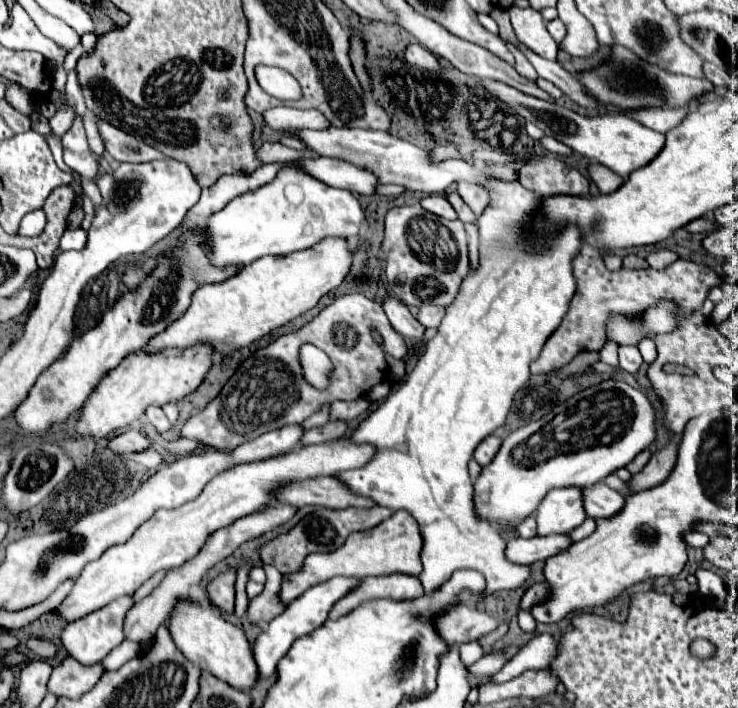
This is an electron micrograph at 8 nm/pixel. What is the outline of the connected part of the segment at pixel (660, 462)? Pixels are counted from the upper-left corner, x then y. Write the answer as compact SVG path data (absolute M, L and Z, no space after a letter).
M674 434L672 440L662 450L656 450L652 454L652 458L646 464L646 468L642 470L642 474L632 476L632 482L628 486L634 492L640 492L640 490L648 490L648 488L654 488L654 486L662 484L676 464L678 444L680 444L680 434Z

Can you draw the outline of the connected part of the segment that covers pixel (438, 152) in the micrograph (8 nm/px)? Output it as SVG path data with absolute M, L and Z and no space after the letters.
M446 142L446 144L438 144L430 150L430 156L432 156L432 162L442 162L442 160L450 160L450 158L456 158L456 160L464 160L462 154L458 152L458 148L452 144L452 142Z

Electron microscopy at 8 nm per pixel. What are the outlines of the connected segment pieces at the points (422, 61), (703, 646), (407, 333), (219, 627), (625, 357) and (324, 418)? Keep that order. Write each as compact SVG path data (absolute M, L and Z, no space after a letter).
M410 44L408 46L406 62L412 64L412 66L418 66L422 70L440 70L440 64L434 58L434 54L430 54L424 46L418 46L418 44Z
M694 640L692 646L690 646L690 652L696 656L696 658L710 658L714 654L714 644L708 642L708 640Z
M388 296L382 306L384 306L384 312L386 312L386 316L388 316L388 320L390 320L390 324L394 326L396 332L400 332L404 338L408 338L412 342L422 342L424 340L424 330L426 328L410 314L406 304Z
M180 602L174 608L172 618L168 618L170 634L180 648L180 652L200 670L208 670L212 676L216 676L222 682L228 682L232 688L250 692L254 684L258 682L258 666L252 654L252 646L246 640L244 632L226 622L222 614L210 606L194 604L194 602Z
M620 346L618 354L620 354L620 368L630 374L636 374L644 362L640 356L640 350L636 346Z
M324 404L324 408L318 410L316 414L312 414L308 420L304 420L302 426L306 426L306 430L316 428L316 426L324 426L328 422L328 414L330 414L330 404Z

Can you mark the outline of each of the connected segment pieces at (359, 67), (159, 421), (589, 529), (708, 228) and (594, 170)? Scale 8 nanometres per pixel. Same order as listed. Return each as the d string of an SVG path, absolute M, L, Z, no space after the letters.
M352 36L352 48L350 48L350 60L354 64L354 72L360 80L360 84L366 90L366 96L370 96L370 80L368 80L368 72L364 68L364 46L362 40L358 40L356 36Z
M148 406L146 408L146 418L156 426L156 430L158 432L166 432L166 430L170 430L170 422L168 422L168 418L164 416L164 412L162 412L162 408L160 406Z
M586 518L586 522L582 522L582 526L578 526L578 528L572 530L570 538L574 538L574 542L578 542L578 540L588 538L594 530L596 530L596 520L594 518Z
M696 218L696 220L692 220L692 222L688 222L686 226L684 226L688 232L712 232L714 228L718 228L718 224L714 226L710 220L706 220L706 218Z
M590 164L590 178L600 188L602 194L612 194L624 184L624 178L620 178L618 174L614 174L610 168L602 164Z

